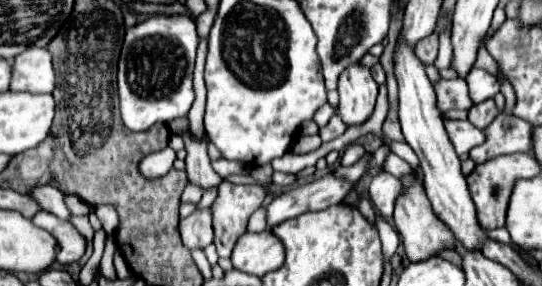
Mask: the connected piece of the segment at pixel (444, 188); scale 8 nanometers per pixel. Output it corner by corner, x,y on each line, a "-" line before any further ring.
397,52
397,68
395,76
399,82
399,122
405,142
415,150
423,170
423,186
433,204
433,212
441,216
441,220
451,228
453,236
465,244
473,244
473,248
481,248
481,240
485,240
485,230
477,224
473,200
467,190
465,176
461,174
461,160
453,152
453,144
443,128
443,116
437,108
437,98
433,84
429,82
425,68
417,64
415,52

